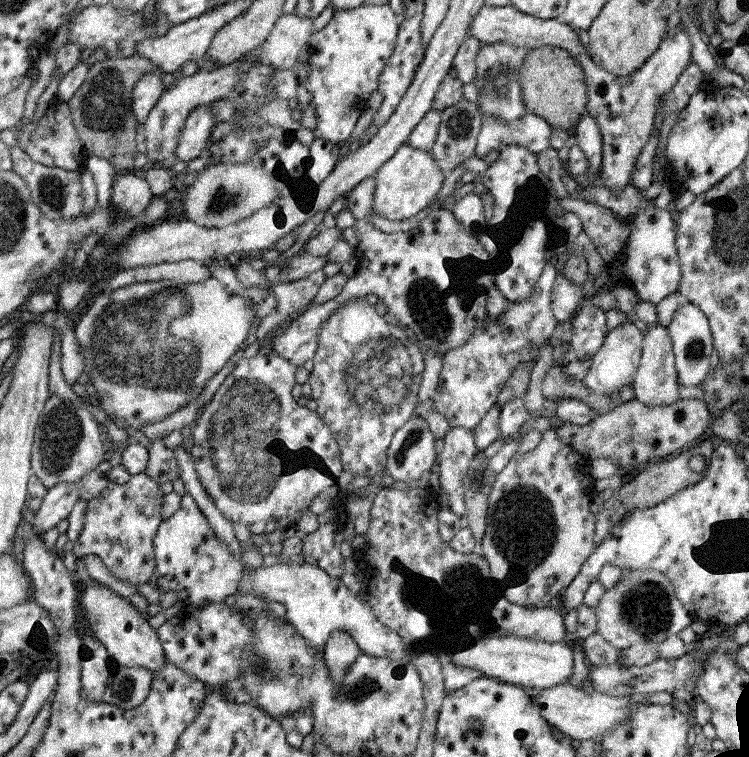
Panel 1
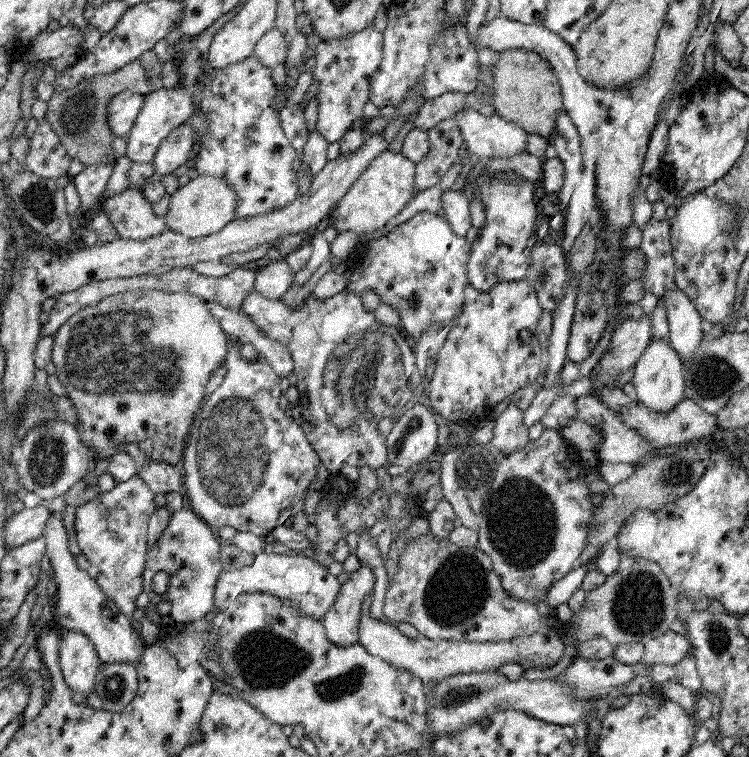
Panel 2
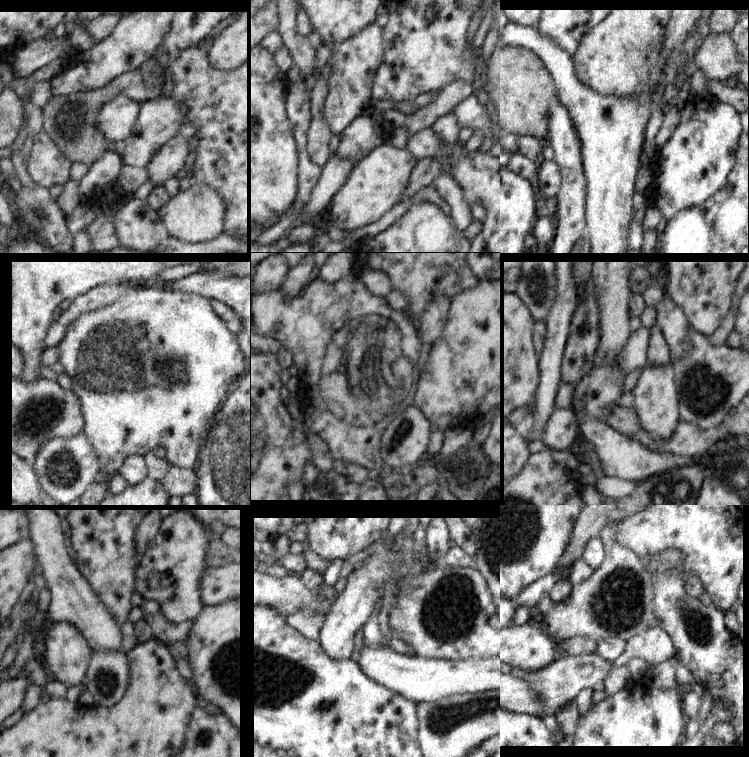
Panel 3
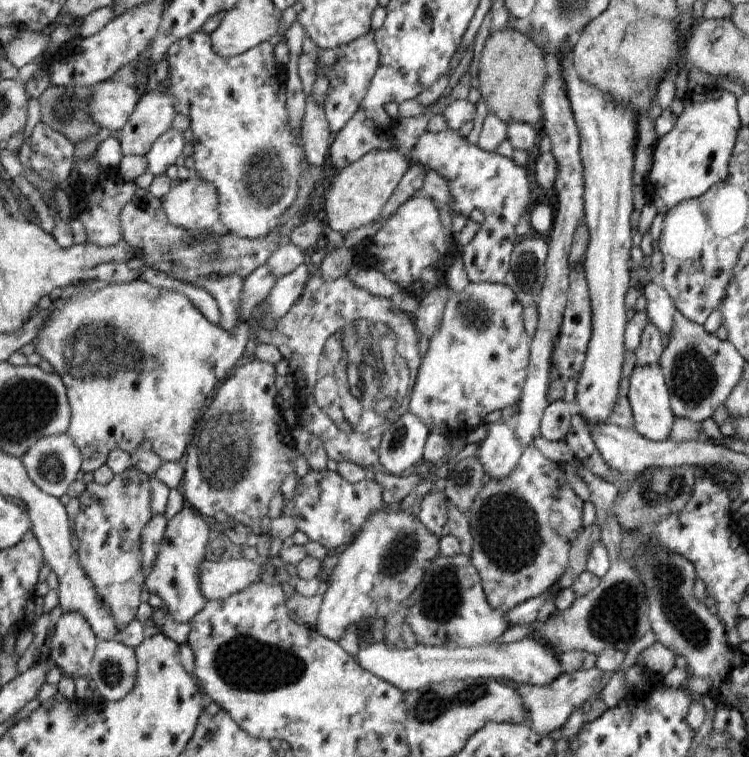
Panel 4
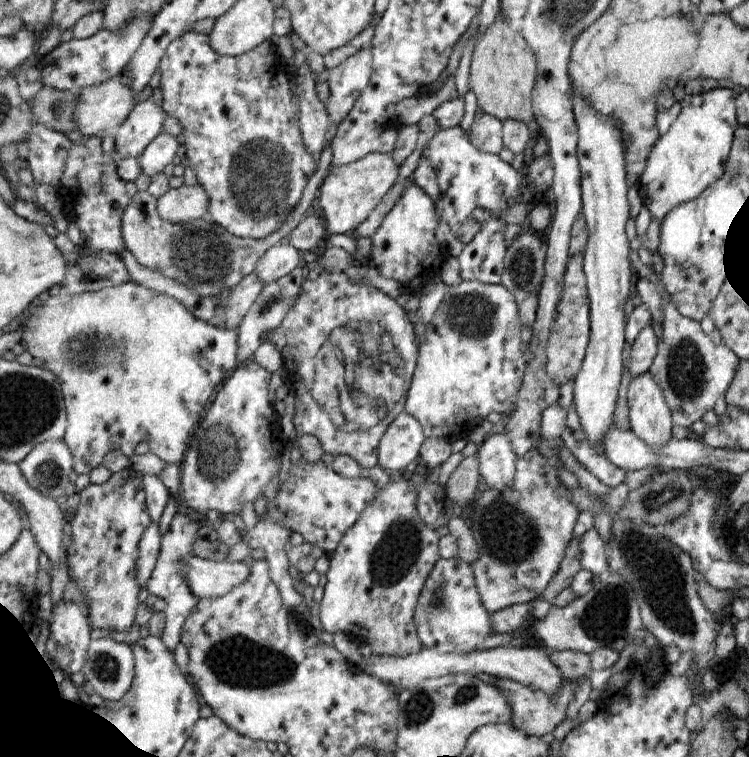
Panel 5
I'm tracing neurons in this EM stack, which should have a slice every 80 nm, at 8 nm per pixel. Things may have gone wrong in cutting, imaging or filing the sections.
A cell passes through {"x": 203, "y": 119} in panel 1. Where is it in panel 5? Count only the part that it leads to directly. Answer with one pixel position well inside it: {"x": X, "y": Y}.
{"x": 162, "y": 152}

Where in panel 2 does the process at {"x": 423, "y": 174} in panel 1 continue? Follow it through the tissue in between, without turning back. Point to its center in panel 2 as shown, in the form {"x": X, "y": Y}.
{"x": 386, "y": 186}

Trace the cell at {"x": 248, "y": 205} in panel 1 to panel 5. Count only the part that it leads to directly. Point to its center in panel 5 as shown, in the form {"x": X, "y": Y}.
{"x": 188, "y": 204}

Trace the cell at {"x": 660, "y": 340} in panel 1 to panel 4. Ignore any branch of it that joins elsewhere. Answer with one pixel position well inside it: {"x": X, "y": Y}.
{"x": 649, "y": 398}

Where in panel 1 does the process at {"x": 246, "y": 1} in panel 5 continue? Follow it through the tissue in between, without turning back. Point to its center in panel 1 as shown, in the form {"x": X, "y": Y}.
{"x": 246, "y": 33}

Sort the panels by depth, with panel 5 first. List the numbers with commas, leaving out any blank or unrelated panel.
5, 4, 3, 2, 1

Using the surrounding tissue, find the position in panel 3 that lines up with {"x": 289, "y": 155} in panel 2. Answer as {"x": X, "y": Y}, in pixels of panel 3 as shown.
{"x": 294, "y": 147}

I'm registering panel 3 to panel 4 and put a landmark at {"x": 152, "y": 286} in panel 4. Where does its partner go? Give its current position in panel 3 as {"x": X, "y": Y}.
{"x": 163, "y": 295}

